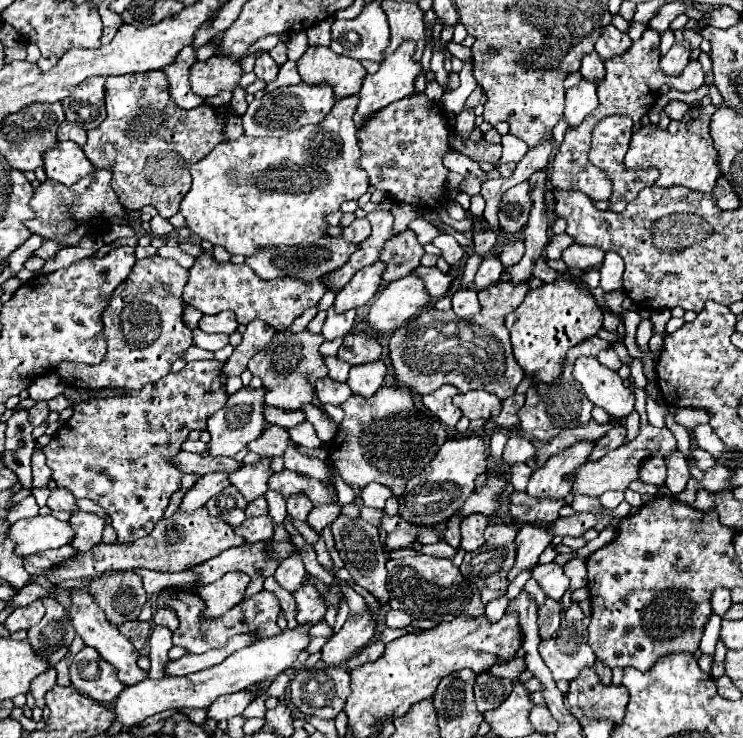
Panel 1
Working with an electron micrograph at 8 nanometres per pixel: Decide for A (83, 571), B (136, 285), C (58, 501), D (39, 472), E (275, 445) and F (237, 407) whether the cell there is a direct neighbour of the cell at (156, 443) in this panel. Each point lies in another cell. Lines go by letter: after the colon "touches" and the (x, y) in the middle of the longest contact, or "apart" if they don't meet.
A: touches (140, 537)
B: touches (151, 382)
C: touches (68, 491)
D: touches (46, 460)
E: apart
F: touches (216, 411)

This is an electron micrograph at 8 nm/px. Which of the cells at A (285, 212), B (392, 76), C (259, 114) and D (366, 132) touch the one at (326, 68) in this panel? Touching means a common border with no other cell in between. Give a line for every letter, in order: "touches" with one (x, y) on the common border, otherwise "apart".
A: touches (346, 96)
B: touches (361, 84)
C: touches (322, 83)
D: apart

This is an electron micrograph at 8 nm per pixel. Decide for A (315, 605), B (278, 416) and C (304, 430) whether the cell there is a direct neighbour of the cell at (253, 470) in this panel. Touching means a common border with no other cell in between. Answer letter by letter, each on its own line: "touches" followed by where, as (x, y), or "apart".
A: apart
B: apart
C: apart

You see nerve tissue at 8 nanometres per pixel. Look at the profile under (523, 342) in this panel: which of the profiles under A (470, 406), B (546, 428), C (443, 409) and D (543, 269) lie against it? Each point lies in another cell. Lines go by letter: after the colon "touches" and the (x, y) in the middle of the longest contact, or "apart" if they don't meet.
A: apart
B: touches (550, 381)
C: apart
D: touches (552, 281)

